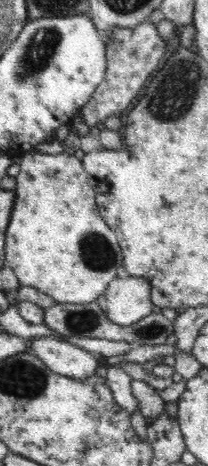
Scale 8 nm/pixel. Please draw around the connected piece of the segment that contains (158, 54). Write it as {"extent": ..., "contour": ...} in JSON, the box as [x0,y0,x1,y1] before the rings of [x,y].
{"extent":[81,18,166,128],"contour":[[[147,18],[130,28],[114,27],[111,39],[105,42],[106,76],[94,90],[92,98],[82,106],[81,120],[89,128],[98,122],[105,122],[110,116],[123,116],[134,104],[146,80],[158,70],[160,62],[166,56],[166,40],[160,37],[156,25]]]}

